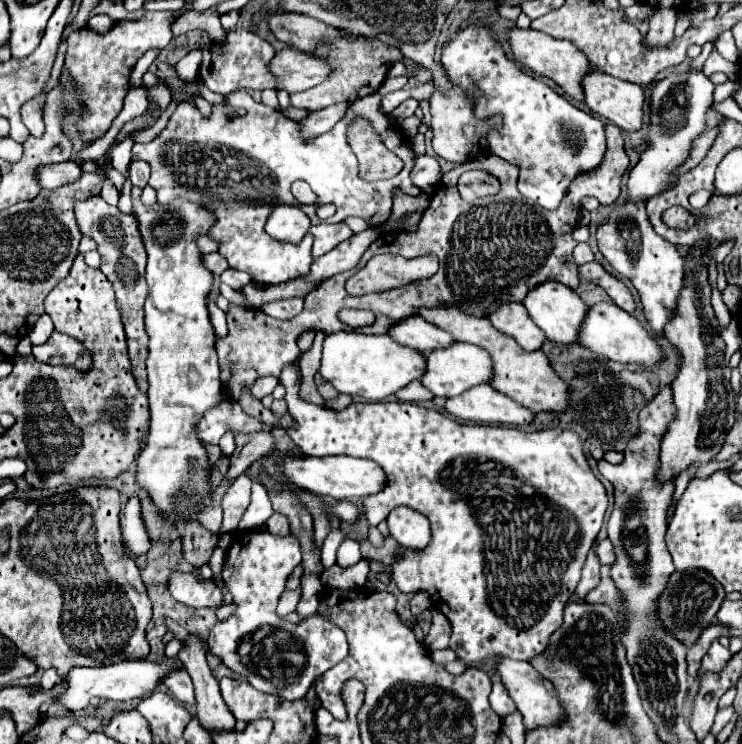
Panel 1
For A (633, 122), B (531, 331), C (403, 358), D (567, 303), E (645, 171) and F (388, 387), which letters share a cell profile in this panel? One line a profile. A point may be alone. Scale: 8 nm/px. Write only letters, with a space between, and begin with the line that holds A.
A
B
C F
D
E

